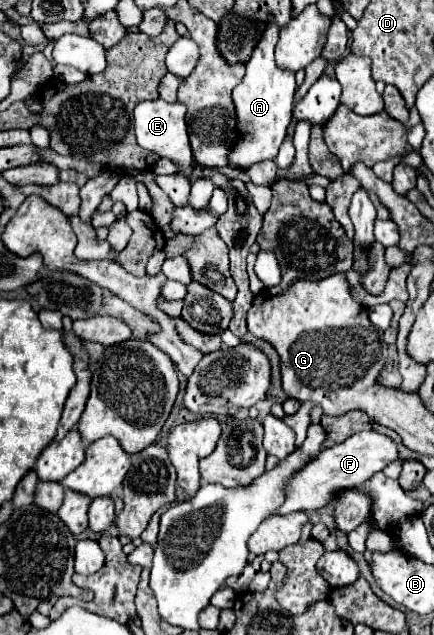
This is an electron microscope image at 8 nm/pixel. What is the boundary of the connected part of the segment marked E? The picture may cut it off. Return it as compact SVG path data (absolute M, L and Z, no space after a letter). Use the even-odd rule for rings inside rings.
M161 99L141 101L133 111L133 121L135 121L137 143L147 151L157 153L159 157L171 159L177 165L179 173L183 177L189 177L195 171L195 161L193 161L193 151L189 145L189 137L187 137L185 113L187 113L187 109L181 103L167 103Z

